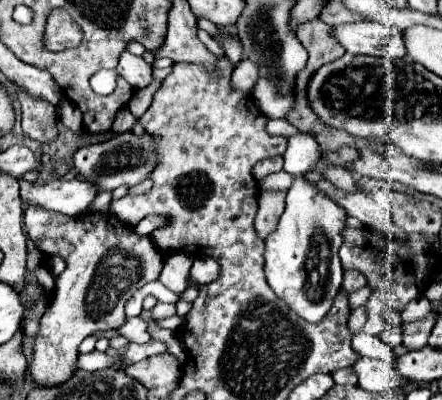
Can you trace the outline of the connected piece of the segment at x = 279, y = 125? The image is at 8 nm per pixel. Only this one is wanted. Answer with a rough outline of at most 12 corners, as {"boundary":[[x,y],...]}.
{"boundary":[[267,120],[267,132],[291,138],[299,130],[285,120]]}

